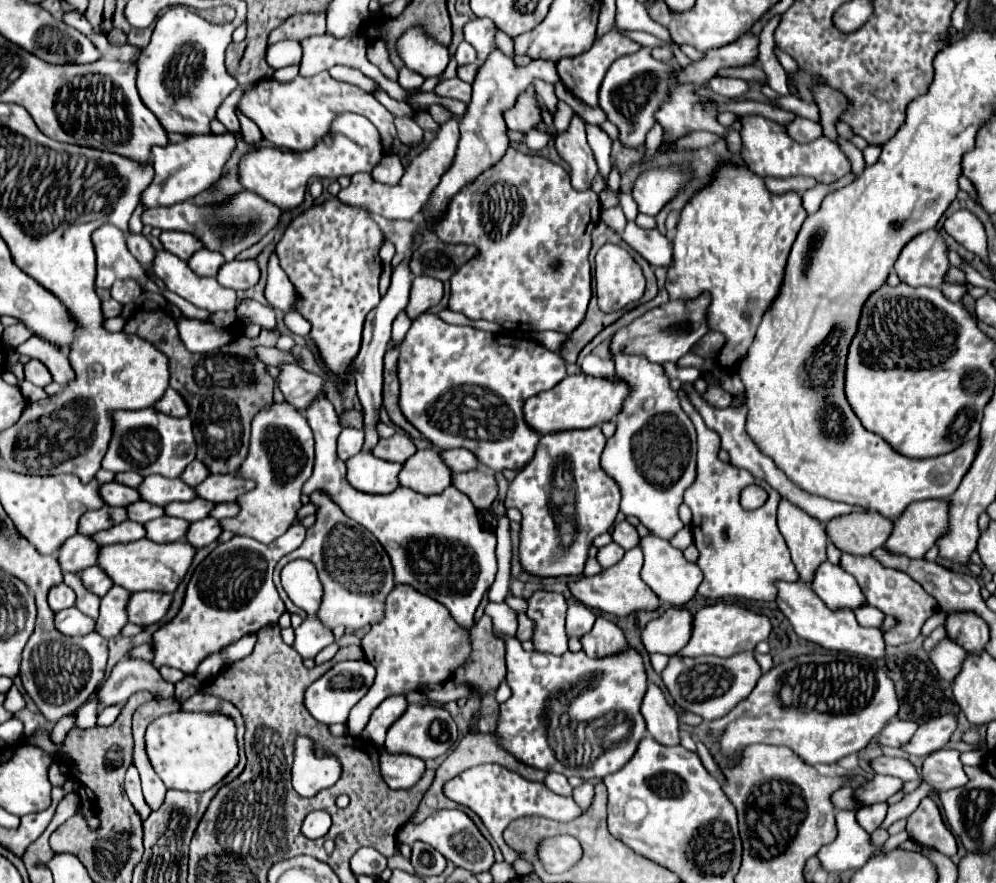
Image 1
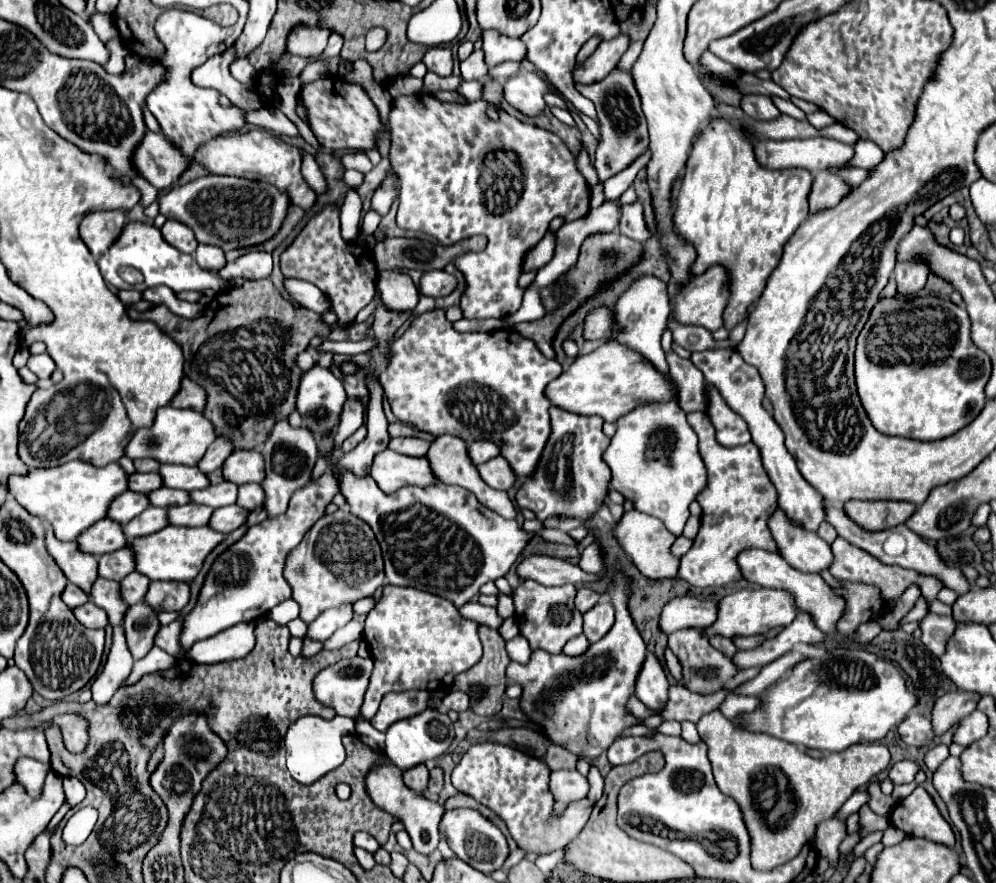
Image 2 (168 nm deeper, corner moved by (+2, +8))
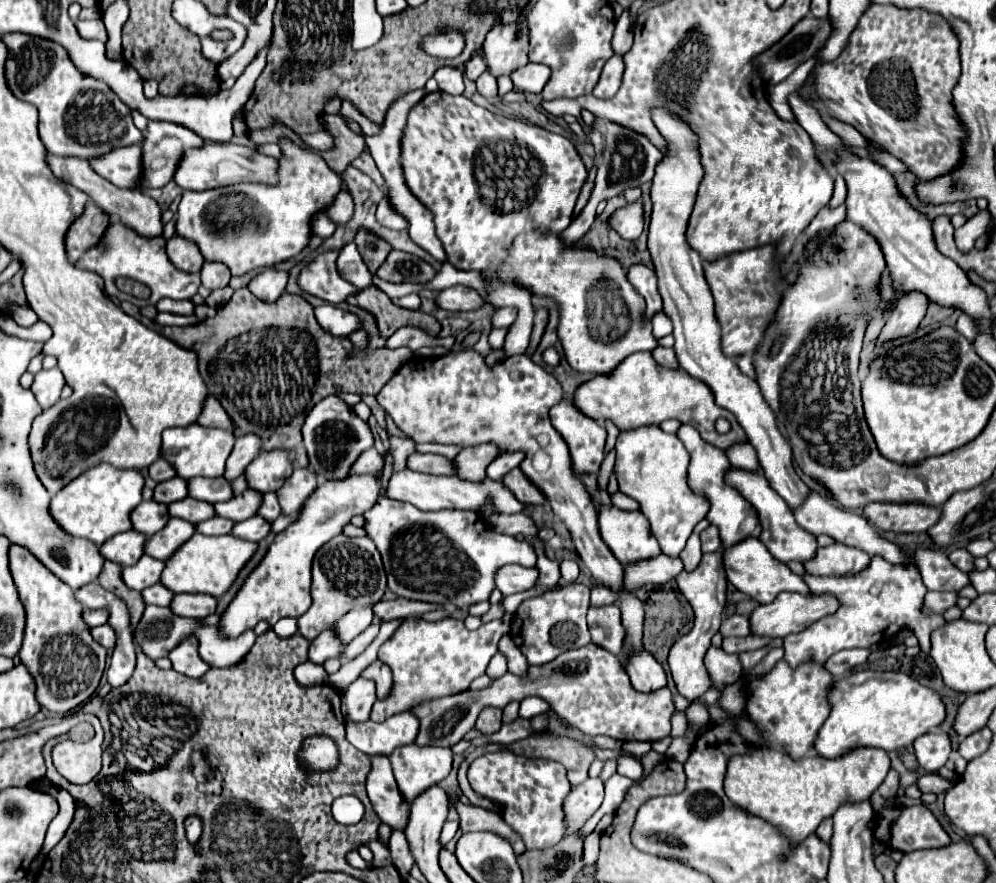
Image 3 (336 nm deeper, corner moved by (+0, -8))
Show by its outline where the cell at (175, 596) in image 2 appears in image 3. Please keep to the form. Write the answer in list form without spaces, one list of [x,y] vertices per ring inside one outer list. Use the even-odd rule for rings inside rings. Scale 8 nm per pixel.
[[[176,594],[174,604],[170,608],[178,612],[178,616],[188,616],[188,618],[206,618],[216,612],[218,598],[206,596],[206,594]]]

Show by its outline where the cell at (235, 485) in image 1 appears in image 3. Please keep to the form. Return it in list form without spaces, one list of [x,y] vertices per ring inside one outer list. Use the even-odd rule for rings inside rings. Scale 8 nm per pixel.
[[[272,450],[260,452],[246,468],[246,478],[250,488],[258,488],[258,492],[280,490],[284,480],[292,474],[294,462],[288,450]]]

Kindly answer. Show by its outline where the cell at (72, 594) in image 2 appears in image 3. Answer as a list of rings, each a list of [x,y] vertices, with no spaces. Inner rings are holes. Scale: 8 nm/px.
[[[84,608],[84,620],[86,620],[86,624],[90,626],[90,628],[94,628],[94,626],[102,626],[102,624],[106,624],[108,622],[108,612],[106,610],[86,610]]]

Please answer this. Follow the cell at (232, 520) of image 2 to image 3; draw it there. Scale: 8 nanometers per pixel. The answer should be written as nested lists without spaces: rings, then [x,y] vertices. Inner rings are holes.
[[[252,516],[250,520],[238,522],[234,526],[234,532],[232,534],[238,536],[238,538],[244,538],[244,540],[250,540],[250,542],[260,542],[270,532],[272,532],[272,524],[268,520],[264,520],[262,516]]]

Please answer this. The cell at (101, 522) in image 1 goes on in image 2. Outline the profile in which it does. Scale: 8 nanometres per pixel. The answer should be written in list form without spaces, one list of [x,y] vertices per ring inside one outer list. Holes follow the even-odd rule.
[[[122,492],[120,496],[116,496],[110,506],[108,506],[108,514],[106,518],[126,524],[128,520],[132,520],[134,516],[138,516],[144,508],[148,508],[148,498],[146,494],[136,494],[136,492]]]

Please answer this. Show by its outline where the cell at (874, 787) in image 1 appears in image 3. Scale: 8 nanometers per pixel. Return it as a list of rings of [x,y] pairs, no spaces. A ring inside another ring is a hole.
[[[924,774],[924,776],[918,778],[918,786],[920,786],[922,792],[934,792],[934,794],[940,794],[940,792],[950,790],[954,784],[956,784],[956,780],[942,778],[940,774]]]

